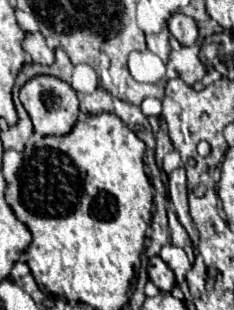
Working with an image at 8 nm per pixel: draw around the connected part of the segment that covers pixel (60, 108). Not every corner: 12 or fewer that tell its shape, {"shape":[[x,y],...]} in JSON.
{"shape":[[34,76],[20,90],[36,134],[64,136],[78,118],[74,88]]}

